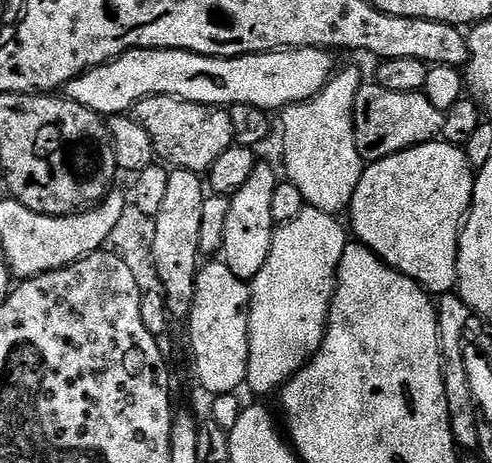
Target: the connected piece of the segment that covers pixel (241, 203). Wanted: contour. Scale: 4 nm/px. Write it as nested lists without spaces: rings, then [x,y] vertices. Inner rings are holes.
[[[256,165],[255,171],[245,180],[240,190],[230,195],[229,220],[225,220],[225,240],[221,251],[222,261],[233,272],[233,276],[250,280],[261,272],[265,260],[269,260],[269,248],[277,229],[273,220],[273,192],[277,175],[271,166]]]

